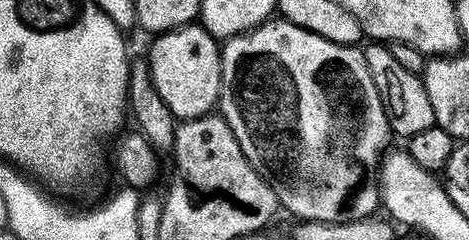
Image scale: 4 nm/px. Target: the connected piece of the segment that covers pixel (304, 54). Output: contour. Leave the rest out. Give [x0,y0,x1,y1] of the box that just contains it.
[219,16,391,222]

